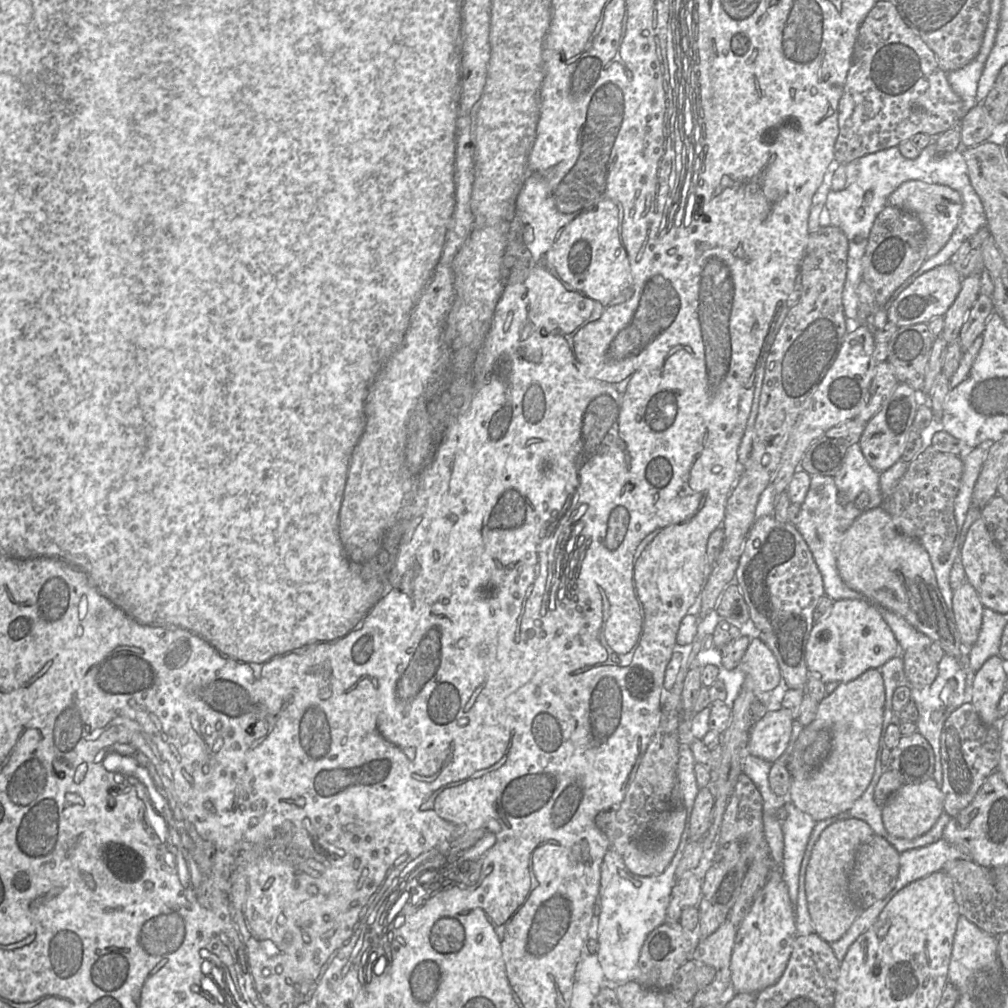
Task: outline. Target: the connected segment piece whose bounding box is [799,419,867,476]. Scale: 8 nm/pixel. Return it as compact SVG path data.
M851 419L814 439L804 452L799 467L810 476L834 476L841 469L847 449L858 444L867 422Z

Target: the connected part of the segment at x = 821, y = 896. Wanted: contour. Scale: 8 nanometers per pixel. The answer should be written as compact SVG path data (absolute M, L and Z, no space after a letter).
M860 819L840 820L828 826L812 848L805 874L807 905L815 934L829 944L841 939L863 911L851 898L849 877L858 848L873 834L872 828Z

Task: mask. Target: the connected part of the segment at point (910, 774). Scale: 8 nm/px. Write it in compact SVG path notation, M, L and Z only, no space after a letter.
M918 732L902 736L891 750L890 769L901 775L903 785L920 784L933 779L934 752L929 742Z

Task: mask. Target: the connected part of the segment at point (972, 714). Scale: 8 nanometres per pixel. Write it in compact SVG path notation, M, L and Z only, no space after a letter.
M964 703L946 719L940 736L944 813L951 818L969 806L987 777L998 770L1000 736L998 729L982 720L975 707Z

